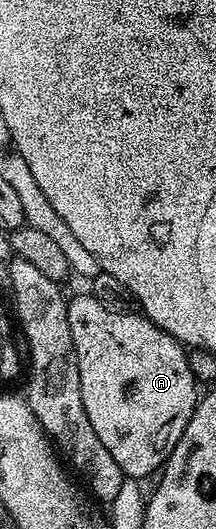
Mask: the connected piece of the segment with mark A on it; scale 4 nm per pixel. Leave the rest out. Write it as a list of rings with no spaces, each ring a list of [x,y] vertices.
[[[88,292],[78,295],[77,298],[74,296],[68,298],[68,315],[70,316],[70,336],[74,336],[74,352],[78,356],[78,380],[82,390],[82,405],[89,417],[91,427],[97,433],[98,440],[102,440],[103,447],[114,456],[115,463],[129,479],[144,480],[147,474],[155,475],[168,461],[170,452],[174,452],[174,444],[178,444],[182,432],[186,432],[186,424],[190,416],[196,411],[198,383],[190,372],[185,347],[176,339],[171,338],[165,330],[158,328],[149,318],[144,317],[143,313],[110,312],[110,308],[102,308],[102,304],[98,304],[98,300]]]

